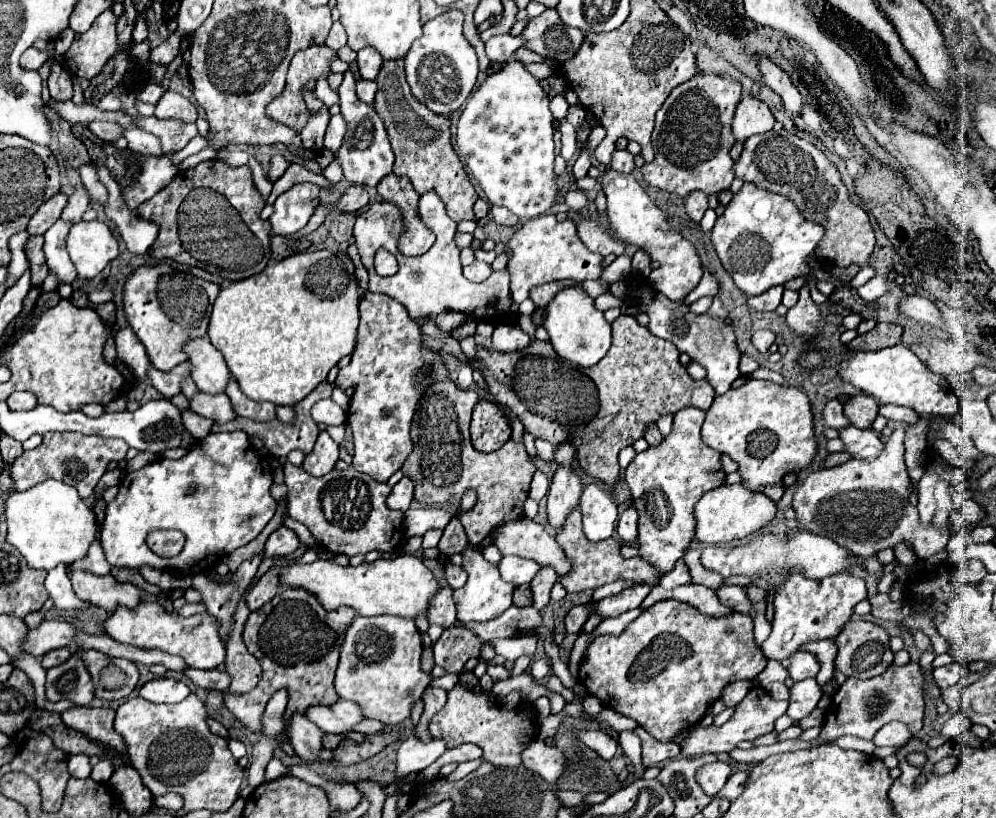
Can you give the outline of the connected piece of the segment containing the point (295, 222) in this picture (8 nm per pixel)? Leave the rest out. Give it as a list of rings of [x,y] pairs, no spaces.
[[[298,183],[290,191],[282,193],[274,203],[274,215],[270,217],[274,235],[292,235],[306,227],[320,203],[320,189],[312,183]]]

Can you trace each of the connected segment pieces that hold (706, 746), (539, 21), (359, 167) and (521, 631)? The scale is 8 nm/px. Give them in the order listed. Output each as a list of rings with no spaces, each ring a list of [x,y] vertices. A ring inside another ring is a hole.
[[[752,687],[748,691],[748,695],[742,699],[742,703],[736,705],[734,715],[722,725],[722,727],[698,727],[690,731],[690,737],[686,739],[682,753],[688,757],[694,755],[704,755],[704,753],[728,753],[732,751],[740,741],[754,741],[760,735],[772,733],[774,731],[774,721],[784,715],[788,709],[788,701],[776,701],[768,695],[768,691],[764,691],[762,687]]]
[[[546,9],[542,15],[534,17],[526,25],[522,37],[528,39],[528,49],[556,61],[570,61],[584,41],[584,33],[564,25],[554,9]]]
[[[350,71],[344,73],[344,81],[338,87],[338,97],[340,97],[340,107],[342,107],[342,117],[346,121],[346,137],[342,147],[338,149],[336,157],[340,161],[340,167],[344,171],[344,177],[348,183],[354,185],[364,185],[364,187],[376,187],[378,181],[386,175],[392,173],[394,165],[394,153],[390,149],[390,141],[384,129],[382,119],[374,111],[372,105],[362,103],[356,97],[356,79]]]
[[[508,607],[500,617],[488,623],[458,623],[454,627],[466,627],[476,633],[482,641],[490,641],[496,637],[518,637],[532,633],[534,627],[542,625],[542,617],[534,607]]]

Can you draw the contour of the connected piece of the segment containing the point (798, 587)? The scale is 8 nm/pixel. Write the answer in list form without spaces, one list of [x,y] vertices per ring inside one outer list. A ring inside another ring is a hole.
[[[794,571],[786,577],[784,585],[780,585],[774,593],[774,621],[772,633],[762,643],[762,653],[768,659],[784,661],[804,643],[820,641],[820,639],[834,639],[846,621],[850,621],[854,607],[866,599],[866,583],[852,573],[836,573],[834,577],[826,579],[806,579],[802,571]]]

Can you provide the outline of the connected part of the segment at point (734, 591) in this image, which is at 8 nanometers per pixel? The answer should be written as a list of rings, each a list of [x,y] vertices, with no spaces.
[[[722,585],[718,591],[718,599],[722,605],[738,611],[738,613],[750,613],[752,611],[752,603],[748,601],[746,597],[746,591],[744,587],[728,587],[728,585]]]

